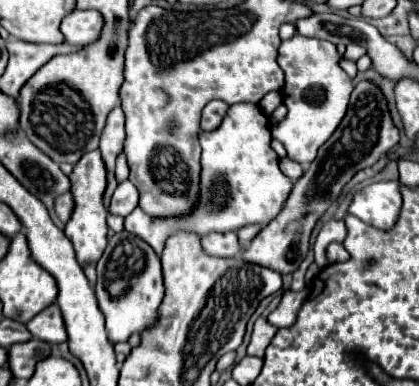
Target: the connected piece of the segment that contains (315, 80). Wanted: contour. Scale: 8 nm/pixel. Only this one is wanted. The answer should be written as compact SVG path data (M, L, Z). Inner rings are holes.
M299 33L279 47L277 63L285 73L285 87L281 93L287 105L287 117L271 127L271 137L281 141L287 149L287 157L301 165L313 161L317 149L333 135L347 111L353 81L339 67L339 61L341 55L333 43L303 37Z

